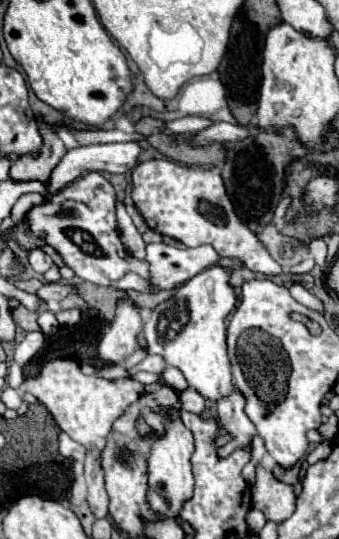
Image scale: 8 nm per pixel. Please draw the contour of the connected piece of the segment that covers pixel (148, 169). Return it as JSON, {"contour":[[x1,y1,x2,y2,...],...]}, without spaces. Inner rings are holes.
{"contour":[[170,159,142,161,132,169,130,197,152,231,168,235,186,247,212,245,220,257,238,259,250,271,264,275,282,273,282,267,270,257,258,235,236,215,218,169,186,167]]}

